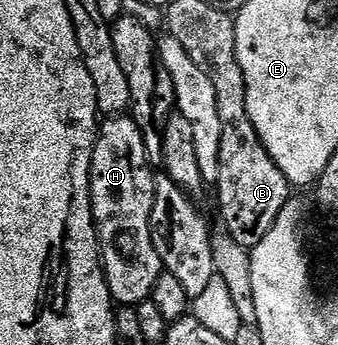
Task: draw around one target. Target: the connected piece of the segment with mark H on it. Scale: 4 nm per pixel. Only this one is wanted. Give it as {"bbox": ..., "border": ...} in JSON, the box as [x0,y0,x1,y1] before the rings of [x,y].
{"bbox":[91,113,164,305],"border":[[[124,113],[114,117],[107,117],[100,122],[95,137],[95,148],[93,149],[93,161],[91,162],[91,212],[95,218],[95,231],[99,235],[99,254],[103,260],[103,276],[111,290],[111,298],[119,305],[138,305],[148,302],[153,293],[153,285],[157,285],[157,277],[164,274],[163,262],[153,245],[151,236],[151,210],[155,204],[155,175],[152,164],[147,162],[147,150],[141,129],[135,123],[130,114]]]}

